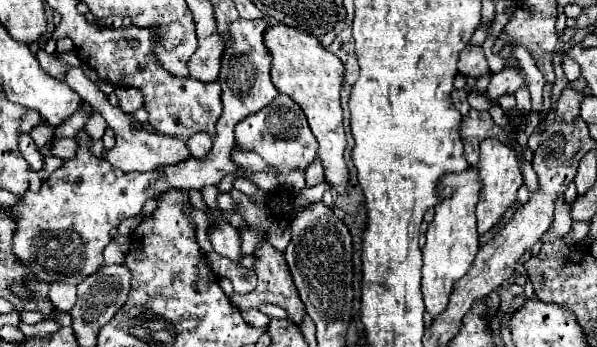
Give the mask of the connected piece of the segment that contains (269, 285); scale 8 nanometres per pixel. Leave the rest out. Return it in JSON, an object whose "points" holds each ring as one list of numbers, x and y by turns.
{"points":[[264,242,256,252,254,252,254,256,256,256,256,264,254,264,254,270,256,270,256,274,258,274,258,286,256,286,256,290,252,292,252,294,240,295,237,293,233,293,229,299,240,312,244,312,244,308,258,308,260,304,276,304,276,306,280,306,280,308,284,308,286,312,288,312,288,320,290,322,294,322,296,326,300,326,300,322,304,320,304,316,306,316,306,310,304,310,304,304,302,304,302,300,300,300,300,296,298,296,298,290,296,290,296,286,294,286,294,282,292,282,292,276,290,276,290,272,288,272,288,266,286,266,286,260,284,260,284,254,282,252,278,252,276,248,272,248,268,242]]}

